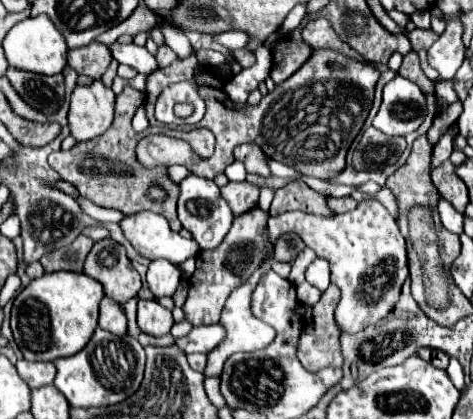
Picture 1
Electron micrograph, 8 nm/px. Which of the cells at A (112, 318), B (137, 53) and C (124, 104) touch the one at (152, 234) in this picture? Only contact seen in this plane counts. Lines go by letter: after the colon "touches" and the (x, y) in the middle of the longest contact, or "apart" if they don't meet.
A: apart
B: apart
C: touches (157, 213)

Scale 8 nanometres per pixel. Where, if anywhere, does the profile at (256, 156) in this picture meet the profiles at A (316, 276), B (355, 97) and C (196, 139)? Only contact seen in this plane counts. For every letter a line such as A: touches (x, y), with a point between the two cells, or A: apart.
A: apart
B: touches (249, 142)
C: apart

